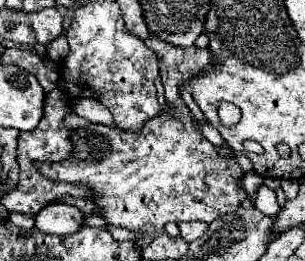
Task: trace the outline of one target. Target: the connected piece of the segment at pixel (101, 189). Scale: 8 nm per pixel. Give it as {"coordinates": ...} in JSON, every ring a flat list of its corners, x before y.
{"coordinates":[[150,37,146,45,156,53,160,61,160,79,168,101,168,109,156,115,154,119,146,121,146,125,138,131,124,131,118,129,116,125,100,125,100,123,90,123,88,127,74,129,70,135,70,141,74,145,72,155,60,163,38,163,38,171,54,181,84,183,92,191,92,197,88,201,100,209,98,217,106,219,108,225,124,227,138,235,142,233,156,235,162,233,168,221,212,223,214,219,238,209,248,195,242,185,242,177,244,177,242,167,234,159,224,159,218,155,218,149,204,139,204,135,194,125,188,107,180,101,180,85,186,85,206,65,214,63,210,49,198,49,198,47,182,49,182,47,168,45,156,37]]}

